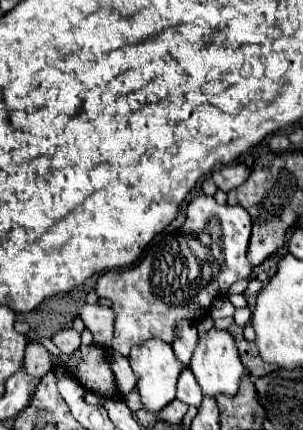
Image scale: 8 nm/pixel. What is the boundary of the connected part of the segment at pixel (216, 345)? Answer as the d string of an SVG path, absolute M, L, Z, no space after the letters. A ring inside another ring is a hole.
M211 328L203 336L199 336L195 354L191 358L191 372L195 374L205 396L217 396L217 394L233 396L239 390L239 380L243 374L243 364L239 360L235 338L227 330L219 328Z

